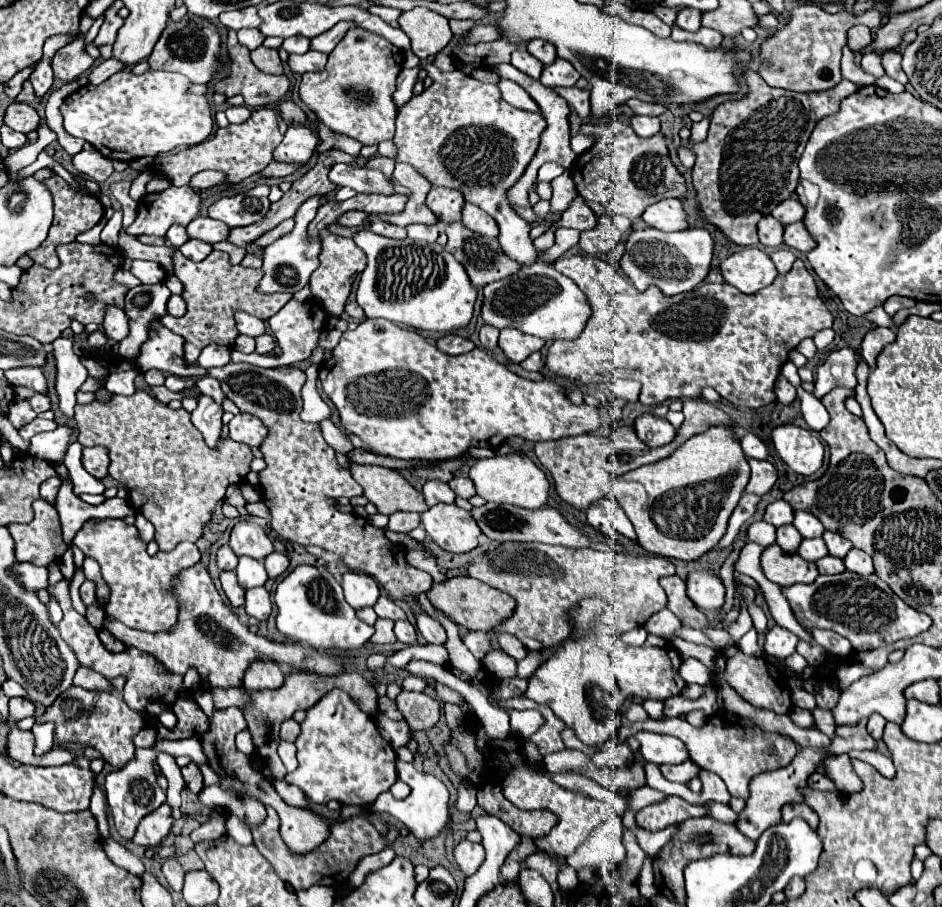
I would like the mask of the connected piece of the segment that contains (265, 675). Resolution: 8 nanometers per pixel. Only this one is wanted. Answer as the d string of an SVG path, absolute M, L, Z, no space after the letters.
M258 659L256 663L250 663L250 667L244 673L244 689L258 691L258 689L274 689L280 687L284 679L284 673L280 671L280 665L276 661Z

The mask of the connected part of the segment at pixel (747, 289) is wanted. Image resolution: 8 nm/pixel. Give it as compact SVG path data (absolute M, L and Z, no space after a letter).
M744 247L742 251L730 255L720 265L720 271L724 275L724 281L742 293L756 293L774 283L778 277L770 255L758 247Z

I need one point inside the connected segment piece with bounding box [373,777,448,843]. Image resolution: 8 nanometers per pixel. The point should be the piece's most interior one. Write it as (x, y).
(424, 812)

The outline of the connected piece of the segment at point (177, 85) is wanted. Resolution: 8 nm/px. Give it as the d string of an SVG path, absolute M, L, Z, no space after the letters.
M128 69L114 73L110 79L106 79L100 85L86 85L80 87L76 93L68 95L60 107L60 113L64 117L64 129L88 141L94 145L104 157L110 159L122 159L132 161L138 157L152 157L160 153L168 153L174 147L190 147L202 143L212 133L212 117L208 107L208 97L204 95L190 95L188 93L190 81L184 75L178 73L166 73L166 71L146 71L144 75L132 75Z

